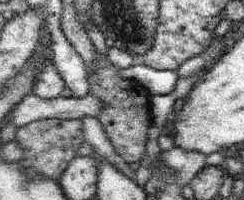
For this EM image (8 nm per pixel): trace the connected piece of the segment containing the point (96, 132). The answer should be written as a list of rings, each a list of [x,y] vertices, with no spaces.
[[[83,117],[81,118],[83,126],[84,141],[91,144],[95,149],[93,155],[99,157],[99,159],[105,159],[109,163],[113,163],[113,167],[116,167],[131,179],[137,183],[137,175],[135,170],[129,168],[129,164],[121,157],[121,155],[115,152],[115,148],[109,140],[107,132],[102,123],[97,117]]]

